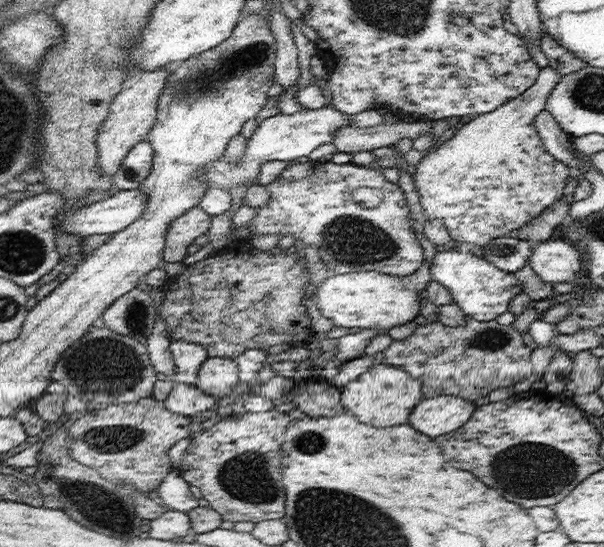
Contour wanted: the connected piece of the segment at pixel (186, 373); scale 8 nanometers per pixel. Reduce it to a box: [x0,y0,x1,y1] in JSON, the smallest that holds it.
[170,339,209,385]

